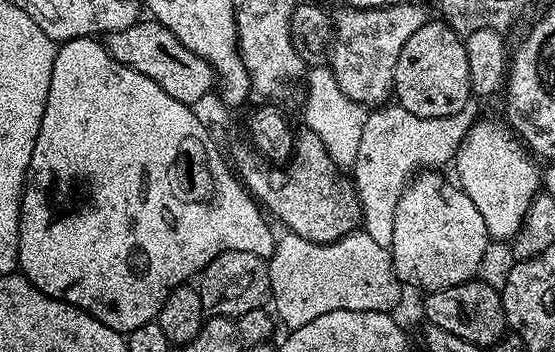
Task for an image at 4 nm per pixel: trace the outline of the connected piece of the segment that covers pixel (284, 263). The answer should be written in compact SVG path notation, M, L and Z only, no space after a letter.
M364 230L352 232L330 244L307 242L307 238L299 238L299 234L290 231L284 235L276 237L273 255L268 257L267 263L272 311L280 323L282 320L286 324L286 329L307 326L307 322L319 318L319 314L331 314L331 310L392 313L393 307L400 302L403 285L393 269L390 249L379 246Z

